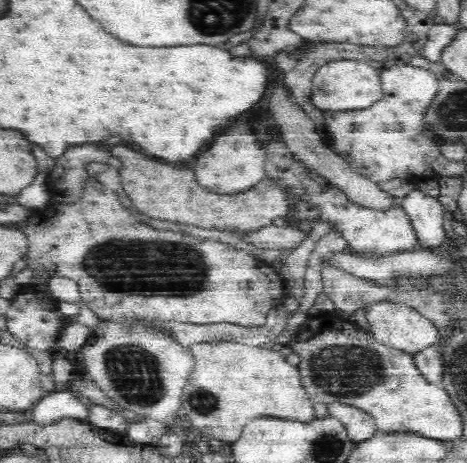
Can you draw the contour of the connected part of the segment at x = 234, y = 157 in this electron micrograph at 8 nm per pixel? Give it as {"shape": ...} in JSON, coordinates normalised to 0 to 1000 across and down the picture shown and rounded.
{"shape":[[[510,272],[475,294],[467,294],[454,307],[454,315],[441,328],[433,328],[415,354],[424,393],[454,415],[486,421],[529,413],[557,389],[565,389],[570,384],[570,376],[565,376],[565,354],[572,350],[570,330],[548,305],[548,292],[522,272]]]}

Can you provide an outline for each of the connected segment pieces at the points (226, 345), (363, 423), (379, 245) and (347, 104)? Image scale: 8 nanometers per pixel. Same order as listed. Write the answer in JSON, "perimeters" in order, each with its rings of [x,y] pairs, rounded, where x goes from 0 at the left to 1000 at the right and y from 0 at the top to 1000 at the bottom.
{"perimeters":[[[[454,734],[448,739],[418,741],[409,745],[409,760],[415,767],[418,793],[411,803],[403,808],[398,816],[398,829],[394,829],[394,840],[388,853],[385,868],[385,898],[403,898],[407,916],[424,920],[420,929],[424,933],[437,933],[441,944],[454,944],[458,948],[475,950],[482,957],[499,957],[503,950],[514,946],[516,933],[520,931],[522,920],[535,911],[540,905],[572,901],[572,898],[591,898],[595,903],[617,903],[625,907],[668,907],[675,901],[672,879],[668,879],[670,866],[668,860],[660,853],[655,840],[647,825],[647,814],[636,790],[625,790],[617,782],[615,769],[604,765],[602,756],[582,756],[580,745],[540,745],[522,743],[512,737],[501,734]]],[[[711,866],[700,870],[700,888],[734,909],[743,935],[760,955],[784,950],[807,929],[799,898],[777,881],[732,866]]],[[[713,402],[694,419],[668,425],[666,432],[683,441],[683,456],[687,458],[685,475],[713,475],[719,482],[715,492],[730,503],[752,540],[792,542],[822,551],[878,540],[895,531],[878,473],[859,445],[824,456],[779,449],[779,445],[745,434],[745,425],[724,410],[719,402]]],[[[741,125],[737,130],[709,130],[679,147],[666,184],[664,220],[672,233],[700,242],[741,242],[792,233],[805,225],[822,203],[818,151],[801,151],[797,143]]]]}

